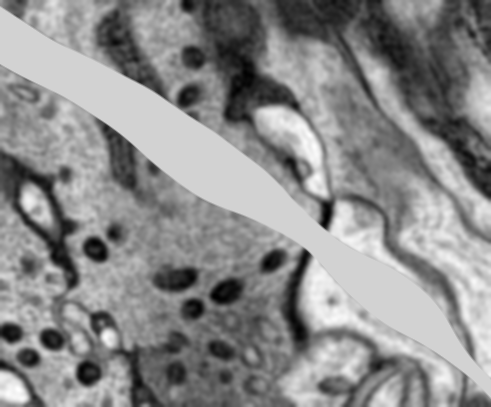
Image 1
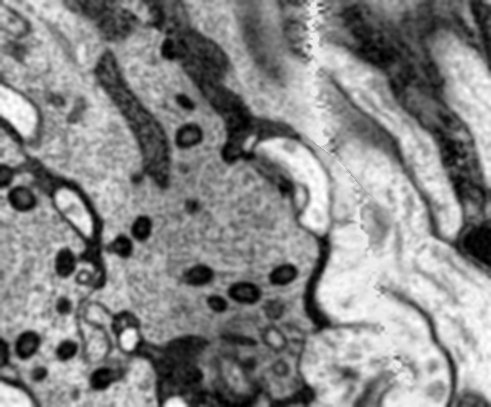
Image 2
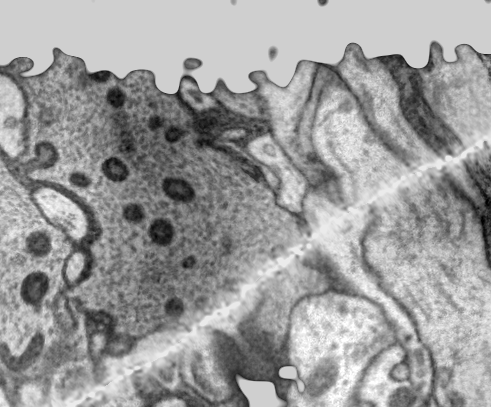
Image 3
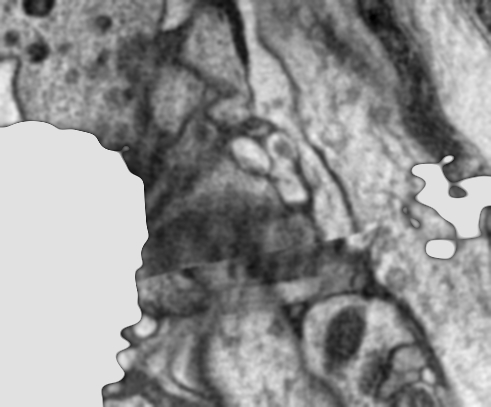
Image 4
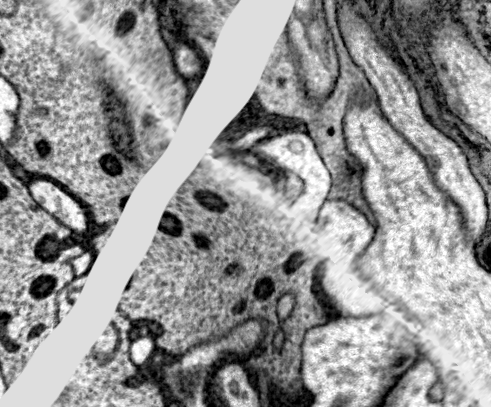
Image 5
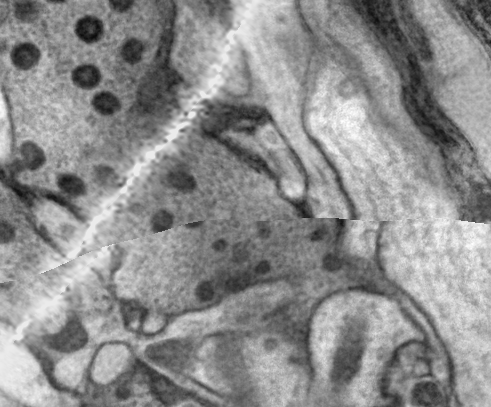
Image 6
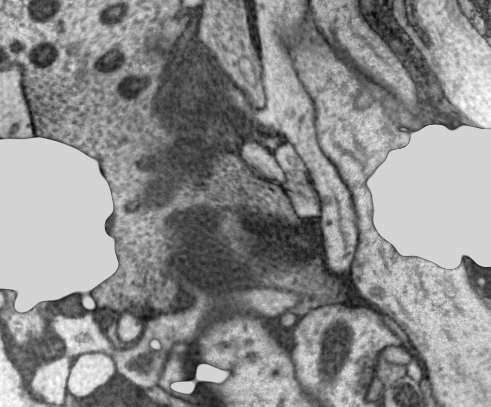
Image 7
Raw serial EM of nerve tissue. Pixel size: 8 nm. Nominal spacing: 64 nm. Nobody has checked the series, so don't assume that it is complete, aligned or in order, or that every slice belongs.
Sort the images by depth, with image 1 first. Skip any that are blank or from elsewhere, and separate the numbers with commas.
1, 2, 5, 3, 6, 7, 4

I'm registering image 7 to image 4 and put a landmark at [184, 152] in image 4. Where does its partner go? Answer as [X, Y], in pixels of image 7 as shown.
[200, 150]

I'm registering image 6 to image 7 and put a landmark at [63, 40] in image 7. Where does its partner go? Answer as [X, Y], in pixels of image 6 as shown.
[46, 43]

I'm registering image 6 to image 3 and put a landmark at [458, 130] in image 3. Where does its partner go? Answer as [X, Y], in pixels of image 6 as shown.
[456, 120]

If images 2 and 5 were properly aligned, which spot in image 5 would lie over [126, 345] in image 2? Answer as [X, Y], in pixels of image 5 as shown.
[139, 354]

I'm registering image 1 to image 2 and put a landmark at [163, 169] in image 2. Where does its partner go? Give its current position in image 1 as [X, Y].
[132, 171]

